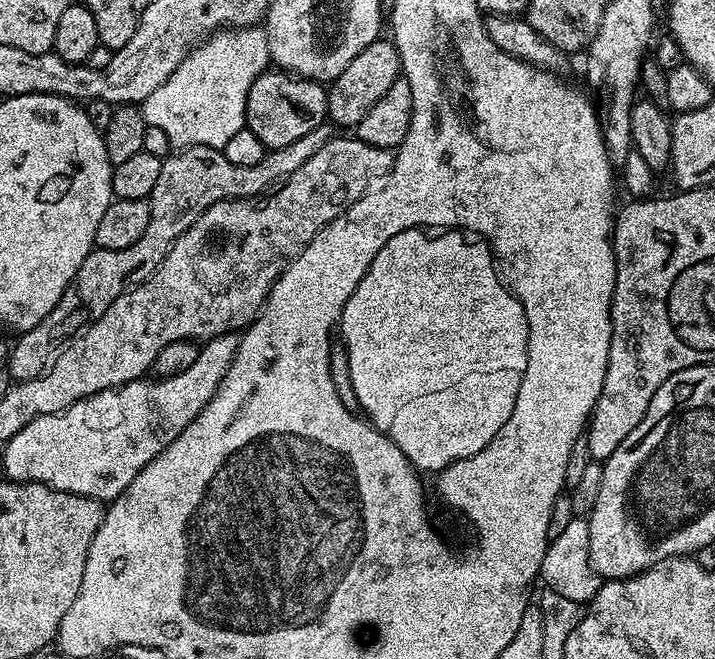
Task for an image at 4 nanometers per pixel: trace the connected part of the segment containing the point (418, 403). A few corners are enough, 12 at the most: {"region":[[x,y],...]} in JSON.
{"region":[[472,371],[394,414],[419,471],[485,448],[523,373]]}

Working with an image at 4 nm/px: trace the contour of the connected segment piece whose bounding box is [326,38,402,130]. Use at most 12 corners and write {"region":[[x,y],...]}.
{"region":[[378,38],[327,85],[327,119],[355,129],[401,79]]}

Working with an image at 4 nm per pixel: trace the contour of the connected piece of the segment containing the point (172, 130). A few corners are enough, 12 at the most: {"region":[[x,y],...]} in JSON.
{"region":[[263,27],[213,32],[142,105],[177,149],[221,150],[269,67]]}

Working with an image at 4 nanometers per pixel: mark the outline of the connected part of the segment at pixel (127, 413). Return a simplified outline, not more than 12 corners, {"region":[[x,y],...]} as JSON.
{"region":[[240,345],[34,418],[4,472],[111,502],[198,418]]}

